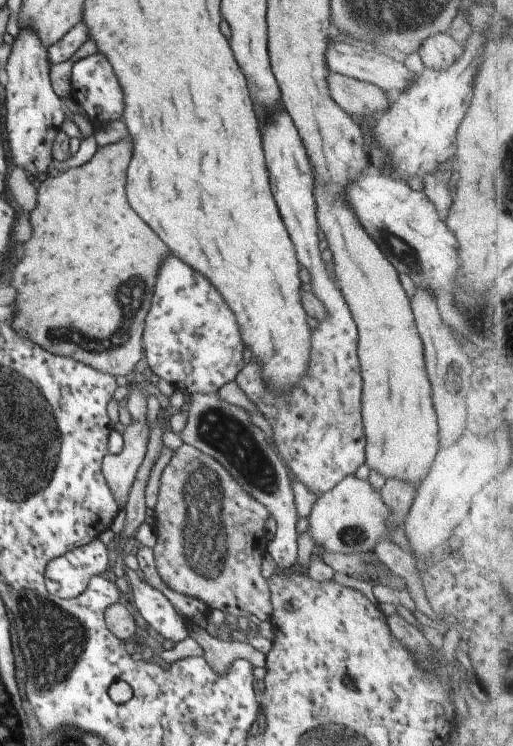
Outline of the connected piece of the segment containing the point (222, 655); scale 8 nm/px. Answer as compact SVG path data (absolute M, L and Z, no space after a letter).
M187 626L187 637L191 637L201 649L203 649L203 658L208 662L208 665L218 674L223 675L237 659L248 660L252 665L263 666L266 656L261 651L254 649L245 641L217 639L214 634L211 634L206 629L200 629L197 626Z

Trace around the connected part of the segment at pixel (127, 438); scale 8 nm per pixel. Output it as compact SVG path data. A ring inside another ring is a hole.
M137 386L132 388L129 394L122 402L126 406L131 416L131 422L125 427L122 433L122 449L119 454L107 454L102 458L100 466L102 475L107 481L110 491L115 497L118 504L118 510L124 506L124 502L128 495L128 490L133 484L141 461L144 459L146 453L146 444L148 443L148 436L150 434L150 426L145 421L145 408L147 408L146 396L139 391Z

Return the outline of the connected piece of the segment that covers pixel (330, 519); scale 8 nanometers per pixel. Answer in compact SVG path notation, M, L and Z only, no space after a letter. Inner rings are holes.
M354 474L340 480L331 490L318 495L318 500L306 518L309 520L307 531L321 551L370 553L379 538L390 541L386 527L390 508L382 501L380 491L376 492L367 479L357 479Z

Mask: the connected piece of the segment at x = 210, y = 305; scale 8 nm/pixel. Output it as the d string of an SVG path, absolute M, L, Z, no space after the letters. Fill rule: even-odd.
M167 256L161 264L161 270L157 272L157 280L143 324L142 351L145 352L145 371L162 378L175 390L187 392L189 395L218 393L224 384L234 380L244 366L244 344L233 314L223 304L221 296L211 288L211 284L175 256Z

